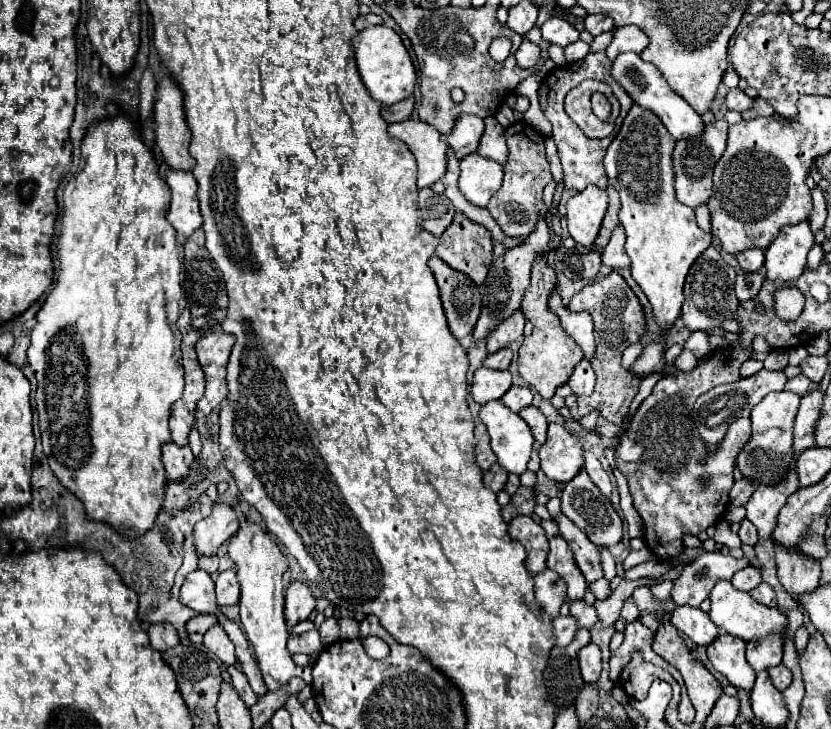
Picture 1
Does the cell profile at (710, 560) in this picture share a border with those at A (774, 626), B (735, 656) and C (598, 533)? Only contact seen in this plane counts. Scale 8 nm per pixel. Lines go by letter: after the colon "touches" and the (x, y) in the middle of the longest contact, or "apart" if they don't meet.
A: touches (715, 584)
B: apart
C: apart

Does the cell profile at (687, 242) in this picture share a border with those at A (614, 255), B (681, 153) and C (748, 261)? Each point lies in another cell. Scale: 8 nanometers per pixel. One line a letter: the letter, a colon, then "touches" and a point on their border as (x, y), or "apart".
A: touches (624, 244)
B: touches (674, 181)
C: apart

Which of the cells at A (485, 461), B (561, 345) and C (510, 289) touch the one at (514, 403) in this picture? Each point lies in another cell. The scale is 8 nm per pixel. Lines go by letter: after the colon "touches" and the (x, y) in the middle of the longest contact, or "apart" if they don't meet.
A: apart
B: touches (530, 387)
C: apart

